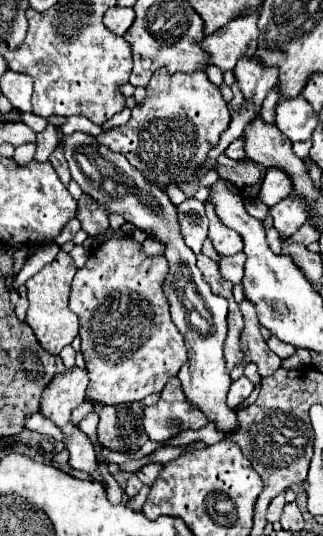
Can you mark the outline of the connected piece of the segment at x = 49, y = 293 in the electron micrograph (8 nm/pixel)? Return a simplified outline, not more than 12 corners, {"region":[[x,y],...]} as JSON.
{"region":[[67,253],[25,283],[25,323],[59,355],[77,337],[67,307],[77,267]]}

